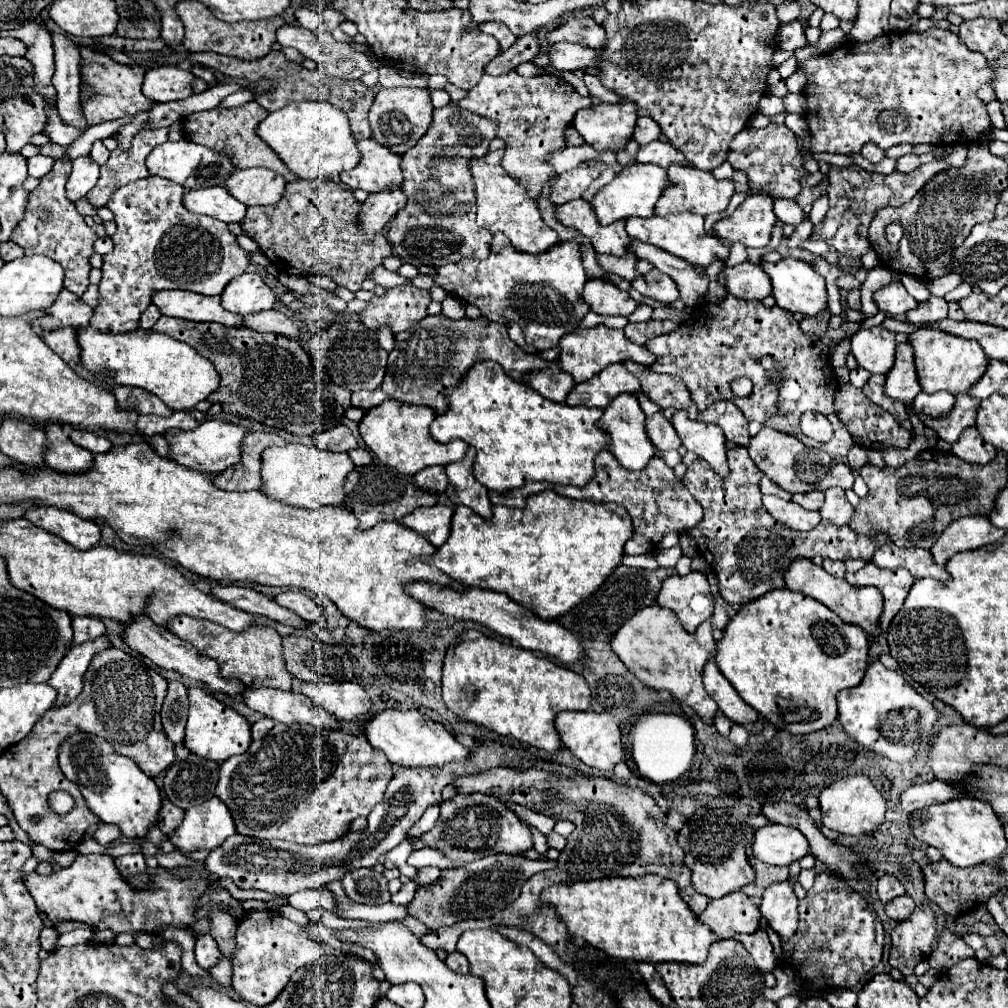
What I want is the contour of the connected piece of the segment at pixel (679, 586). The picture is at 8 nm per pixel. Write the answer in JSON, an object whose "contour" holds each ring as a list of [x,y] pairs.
{"contour":[[[688,572],[686,576],[670,576],[664,580],[658,600],[660,606],[674,610],[684,630],[694,632],[700,622],[712,616],[714,596],[708,588],[706,576],[702,572]]]}

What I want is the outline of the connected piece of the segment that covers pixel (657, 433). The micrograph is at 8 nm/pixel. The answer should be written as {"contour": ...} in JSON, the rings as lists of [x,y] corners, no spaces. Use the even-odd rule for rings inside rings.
{"contour":[[[662,410],[652,414],[646,420],[646,428],[648,428],[648,438],[652,440],[652,444],[656,444],[656,448],[660,452],[680,446],[680,438],[676,436],[676,430],[672,428],[672,422],[664,416]]]}

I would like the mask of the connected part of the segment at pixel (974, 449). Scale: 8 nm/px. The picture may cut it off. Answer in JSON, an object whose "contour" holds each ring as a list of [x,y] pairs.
{"contour":[[[972,426],[964,430],[964,436],[952,444],[952,454],[962,458],[964,462],[972,464],[988,464],[996,456],[996,448],[982,440],[980,432]]]}

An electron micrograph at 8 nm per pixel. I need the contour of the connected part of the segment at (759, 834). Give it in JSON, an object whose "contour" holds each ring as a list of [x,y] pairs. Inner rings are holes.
{"contour":[[[768,824],[756,830],[756,842],[752,852],[758,860],[774,866],[788,866],[794,860],[800,860],[810,850],[806,836],[798,828]]]}

